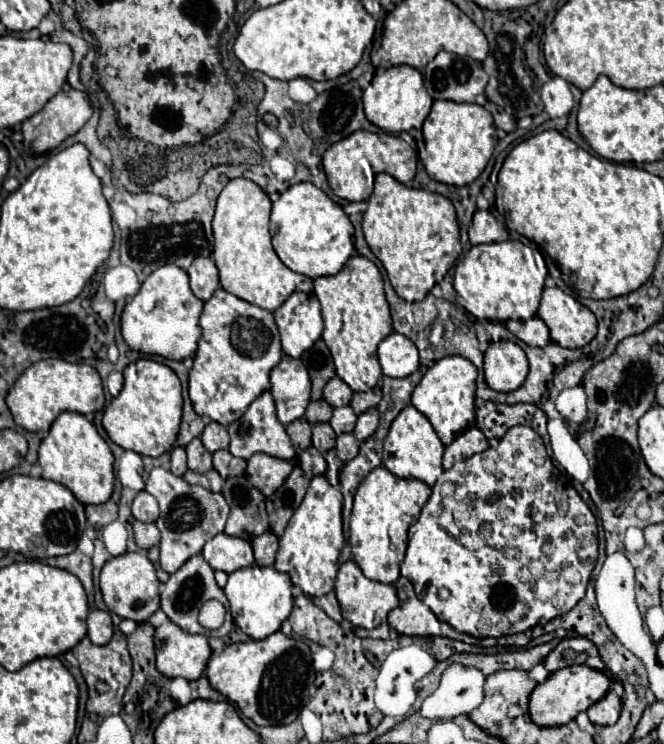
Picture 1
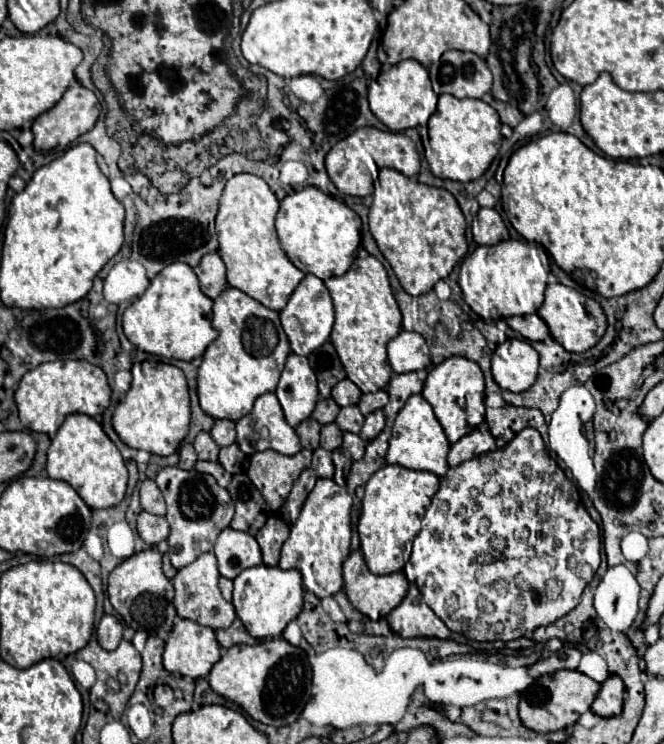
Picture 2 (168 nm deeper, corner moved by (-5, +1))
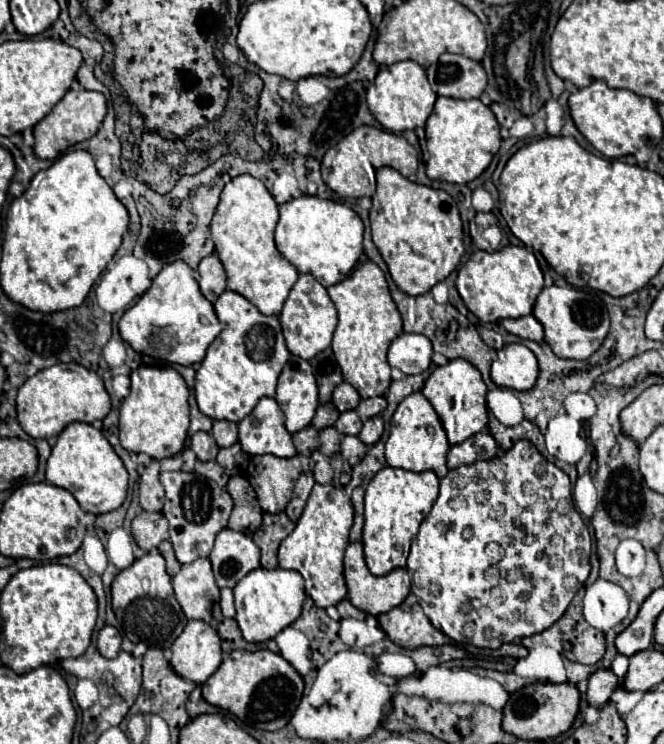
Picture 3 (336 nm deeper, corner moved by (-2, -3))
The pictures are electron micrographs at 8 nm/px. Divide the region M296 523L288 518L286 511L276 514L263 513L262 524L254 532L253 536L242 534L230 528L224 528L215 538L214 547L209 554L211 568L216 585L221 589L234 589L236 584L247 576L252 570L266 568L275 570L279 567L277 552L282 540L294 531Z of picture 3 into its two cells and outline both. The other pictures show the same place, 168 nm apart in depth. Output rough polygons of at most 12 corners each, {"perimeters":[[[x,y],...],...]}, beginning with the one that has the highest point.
{"perimeters":[[[286,511],[263,513],[252,538],[261,567],[279,567],[277,552],[296,523]],[[224,528],[209,554],[216,585],[261,568],[251,536]]]}

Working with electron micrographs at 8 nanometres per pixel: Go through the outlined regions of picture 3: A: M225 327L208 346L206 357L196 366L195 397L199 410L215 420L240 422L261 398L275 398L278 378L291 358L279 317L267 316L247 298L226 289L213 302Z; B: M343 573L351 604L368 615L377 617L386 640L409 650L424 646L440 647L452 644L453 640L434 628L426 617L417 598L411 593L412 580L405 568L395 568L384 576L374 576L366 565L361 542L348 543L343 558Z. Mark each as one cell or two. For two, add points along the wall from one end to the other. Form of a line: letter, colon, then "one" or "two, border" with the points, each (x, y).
A: one
B: two, border (410, 592), (399, 604), (376, 616)

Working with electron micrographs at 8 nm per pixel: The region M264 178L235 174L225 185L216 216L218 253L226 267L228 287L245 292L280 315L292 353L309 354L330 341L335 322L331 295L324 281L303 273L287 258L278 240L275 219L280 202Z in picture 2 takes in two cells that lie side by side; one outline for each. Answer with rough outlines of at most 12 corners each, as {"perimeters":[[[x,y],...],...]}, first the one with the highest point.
{"perimeters":[[[235,174],[216,216],[228,287],[279,313],[287,258],[264,178]],[[306,273],[278,314],[292,353],[330,341],[335,322],[324,281]]]}

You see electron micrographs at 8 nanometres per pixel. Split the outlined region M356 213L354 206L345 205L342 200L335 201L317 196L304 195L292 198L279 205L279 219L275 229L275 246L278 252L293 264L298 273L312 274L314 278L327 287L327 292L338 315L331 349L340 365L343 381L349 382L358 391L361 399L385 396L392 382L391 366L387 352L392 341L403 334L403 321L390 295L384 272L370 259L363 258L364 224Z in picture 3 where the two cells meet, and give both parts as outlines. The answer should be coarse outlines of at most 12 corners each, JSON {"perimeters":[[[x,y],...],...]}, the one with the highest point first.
{"perimeters":[[[304,195],[279,205],[278,252],[324,287],[363,258],[354,206]],[[364,258],[327,287],[331,349],[361,399],[386,395],[402,317]]]}

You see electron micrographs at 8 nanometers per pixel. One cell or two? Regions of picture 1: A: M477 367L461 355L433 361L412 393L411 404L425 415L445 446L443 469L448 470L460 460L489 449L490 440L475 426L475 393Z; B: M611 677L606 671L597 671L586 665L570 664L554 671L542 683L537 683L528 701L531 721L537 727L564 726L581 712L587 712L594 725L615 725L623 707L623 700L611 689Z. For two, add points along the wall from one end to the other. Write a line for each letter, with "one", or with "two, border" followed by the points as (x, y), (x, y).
A: two, border (474, 426), (466, 428), (445, 446)
B: two, border (610, 687), (601, 698), (587, 709), (587, 712)

